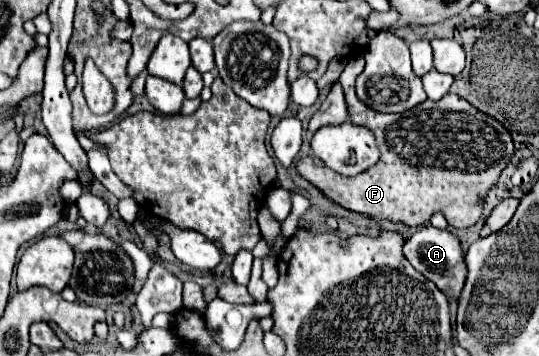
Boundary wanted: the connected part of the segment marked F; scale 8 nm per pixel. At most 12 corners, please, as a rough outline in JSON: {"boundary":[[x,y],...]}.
{"boundary":[[338,82],[382,154],[346,178],[306,156],[298,174],[334,204],[422,226],[476,224],[514,154],[508,130],[456,94],[404,114]]}

